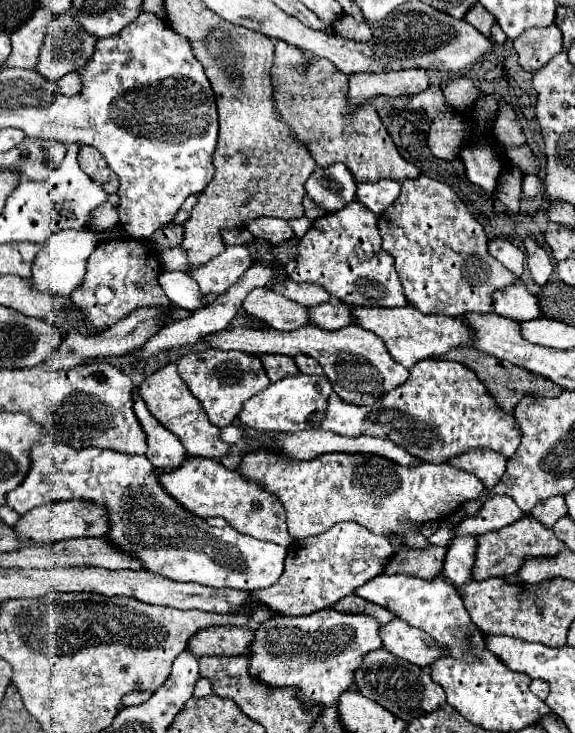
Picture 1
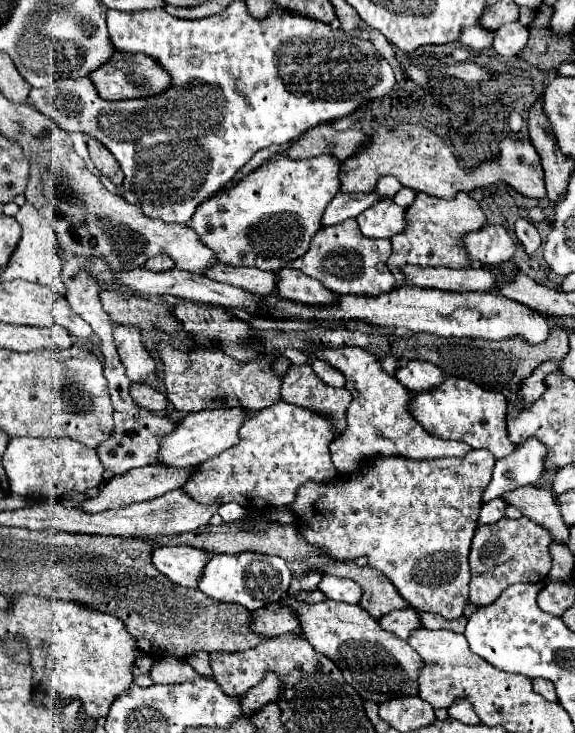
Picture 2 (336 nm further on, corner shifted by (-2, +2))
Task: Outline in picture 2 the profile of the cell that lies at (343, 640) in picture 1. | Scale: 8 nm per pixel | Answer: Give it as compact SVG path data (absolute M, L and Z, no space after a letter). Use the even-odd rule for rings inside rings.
M411 607L401 609L401 611L391 611L389 615L383 615L381 619L377 619L377 623L381 625L381 629L391 631L399 639L407 639L413 629L421 627L419 617L417 617L415 609L411 609Z

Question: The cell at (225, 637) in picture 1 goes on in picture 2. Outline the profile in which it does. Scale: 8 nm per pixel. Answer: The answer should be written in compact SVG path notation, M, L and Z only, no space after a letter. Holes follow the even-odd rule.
M271 603L269 607L251 611L251 631L255 631L261 637L277 637L297 629L299 621L281 603Z

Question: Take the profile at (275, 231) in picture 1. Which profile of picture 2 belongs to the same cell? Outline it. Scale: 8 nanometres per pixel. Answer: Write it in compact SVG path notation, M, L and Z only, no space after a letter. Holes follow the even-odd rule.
M331 153L309 159L289 159L283 155L273 155L229 191L207 199L207 203L201 203L191 219L191 227L199 233L199 239L219 255L223 263L279 271L289 261L301 257L307 251L313 235L319 231L321 215L327 203L339 191L339 169L341 161Z

